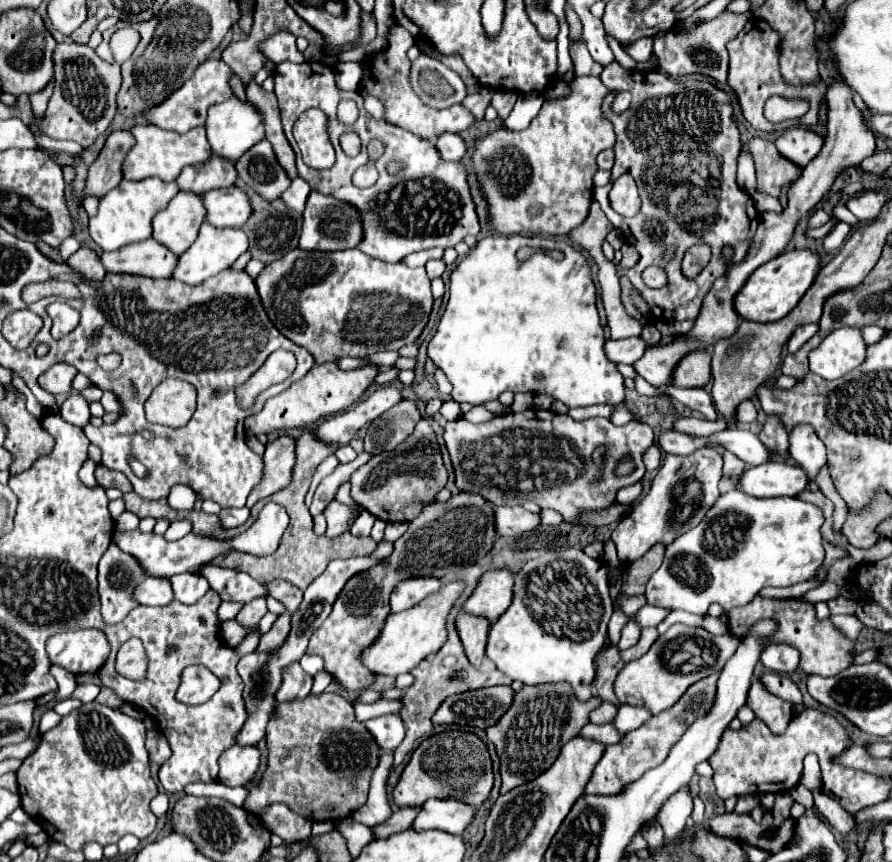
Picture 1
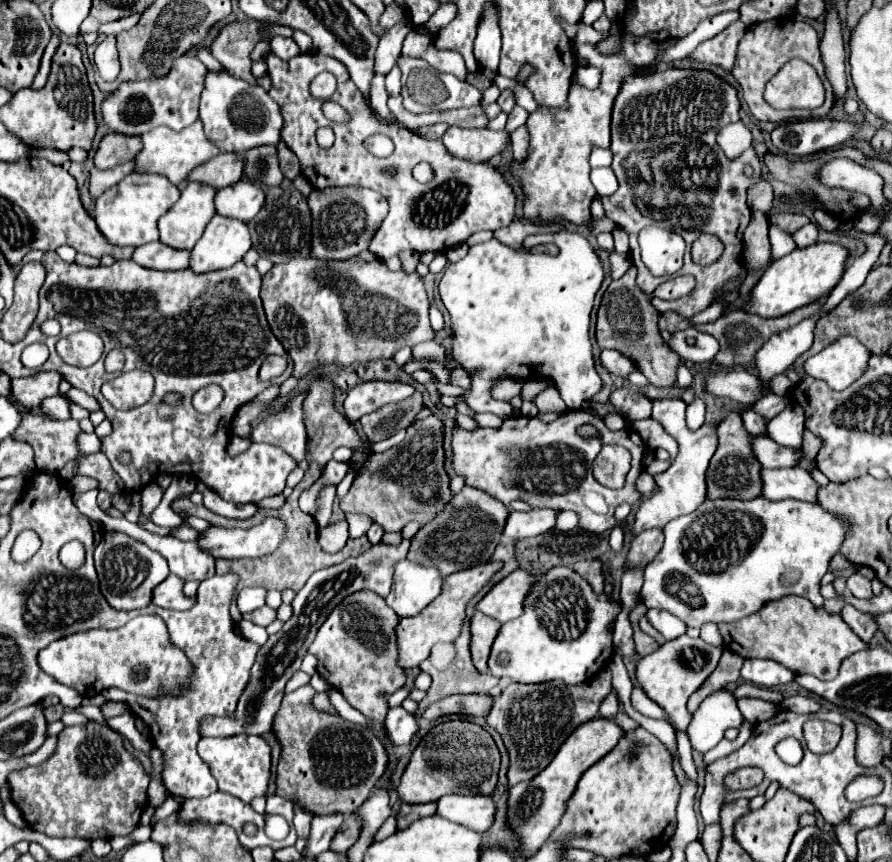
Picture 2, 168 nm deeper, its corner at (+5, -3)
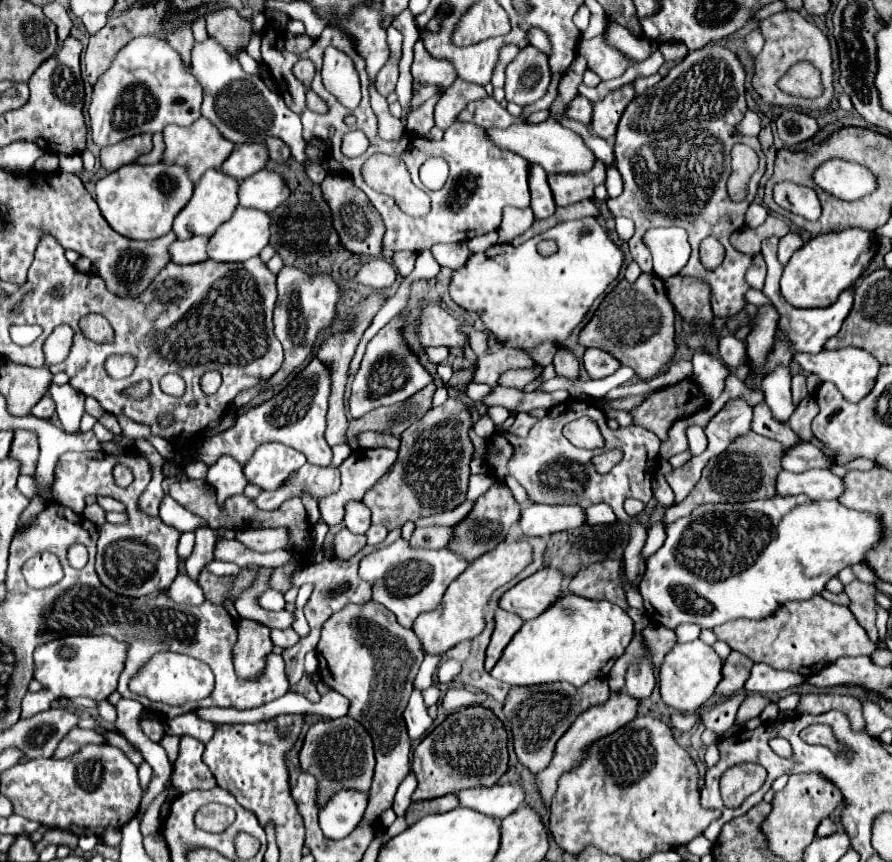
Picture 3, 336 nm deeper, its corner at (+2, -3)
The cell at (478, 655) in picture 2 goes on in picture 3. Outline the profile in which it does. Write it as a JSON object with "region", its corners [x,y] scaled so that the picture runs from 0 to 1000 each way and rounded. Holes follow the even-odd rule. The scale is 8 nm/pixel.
{"region":[[[562,705],[555,710],[555,729],[553,729],[550,745],[546,749],[546,763],[544,763],[546,777],[550,777],[557,770],[564,752],[571,747],[571,742],[584,729],[584,724],[586,724],[586,719],[573,710],[566,710]]]}

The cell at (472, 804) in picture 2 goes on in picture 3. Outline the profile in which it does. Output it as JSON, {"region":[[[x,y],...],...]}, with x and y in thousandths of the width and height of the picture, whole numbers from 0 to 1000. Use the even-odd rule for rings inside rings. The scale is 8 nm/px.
{"region":[[[555,910],[550,914],[519,916],[512,923],[515,935],[544,942],[544,947],[555,947],[555,951],[562,954],[586,933],[589,919],[577,910]]]}

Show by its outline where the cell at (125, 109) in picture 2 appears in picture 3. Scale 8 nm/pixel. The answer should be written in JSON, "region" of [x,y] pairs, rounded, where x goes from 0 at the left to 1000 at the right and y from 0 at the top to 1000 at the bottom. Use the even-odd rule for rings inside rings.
{"region":[[[180,42],[151,44],[138,58],[133,58],[124,79],[104,100],[104,114],[102,114],[102,123],[100,123],[104,165],[111,172],[115,172],[115,169],[136,165],[136,162],[154,158],[154,155],[183,153],[183,148],[189,144],[214,146],[225,135],[225,130],[223,130],[225,116],[228,116],[225,100],[219,93],[214,79],[205,74],[205,67],[196,56],[192,56]]]}

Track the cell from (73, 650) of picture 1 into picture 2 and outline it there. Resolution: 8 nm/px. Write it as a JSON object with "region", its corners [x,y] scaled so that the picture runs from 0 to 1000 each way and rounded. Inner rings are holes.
{"region":[[[155,715],[155,717],[146,719],[139,729],[130,729],[130,731],[99,731],[99,733],[72,738],[72,740],[54,747],[43,759],[43,770],[52,782],[63,787],[67,794],[83,798],[90,807],[108,807],[114,800],[121,800],[128,796],[137,798],[146,805],[155,805],[155,807],[202,807],[206,800],[213,798],[213,784],[217,780],[215,777],[217,773],[211,766],[211,761],[191,745],[186,724],[182,719],[177,719],[177,715]],[[155,770],[166,773],[166,787],[159,791],[150,791],[150,787],[148,787],[148,775]]]}

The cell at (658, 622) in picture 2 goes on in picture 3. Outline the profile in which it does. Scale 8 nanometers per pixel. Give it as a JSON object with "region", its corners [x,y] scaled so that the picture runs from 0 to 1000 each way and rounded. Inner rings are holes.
{"region":[[[763,724],[761,729],[757,729],[759,745],[772,745],[772,742],[779,742],[779,740],[784,740],[784,733],[786,733],[786,729],[779,726],[779,724]]]}

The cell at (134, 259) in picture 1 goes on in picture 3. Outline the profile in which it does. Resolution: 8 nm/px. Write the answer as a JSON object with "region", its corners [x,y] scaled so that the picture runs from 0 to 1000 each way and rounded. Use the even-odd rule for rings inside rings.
{"region":[[[216,274],[205,281],[194,281],[189,292],[192,292],[192,304],[196,306],[219,306],[232,302],[232,274]]]}

